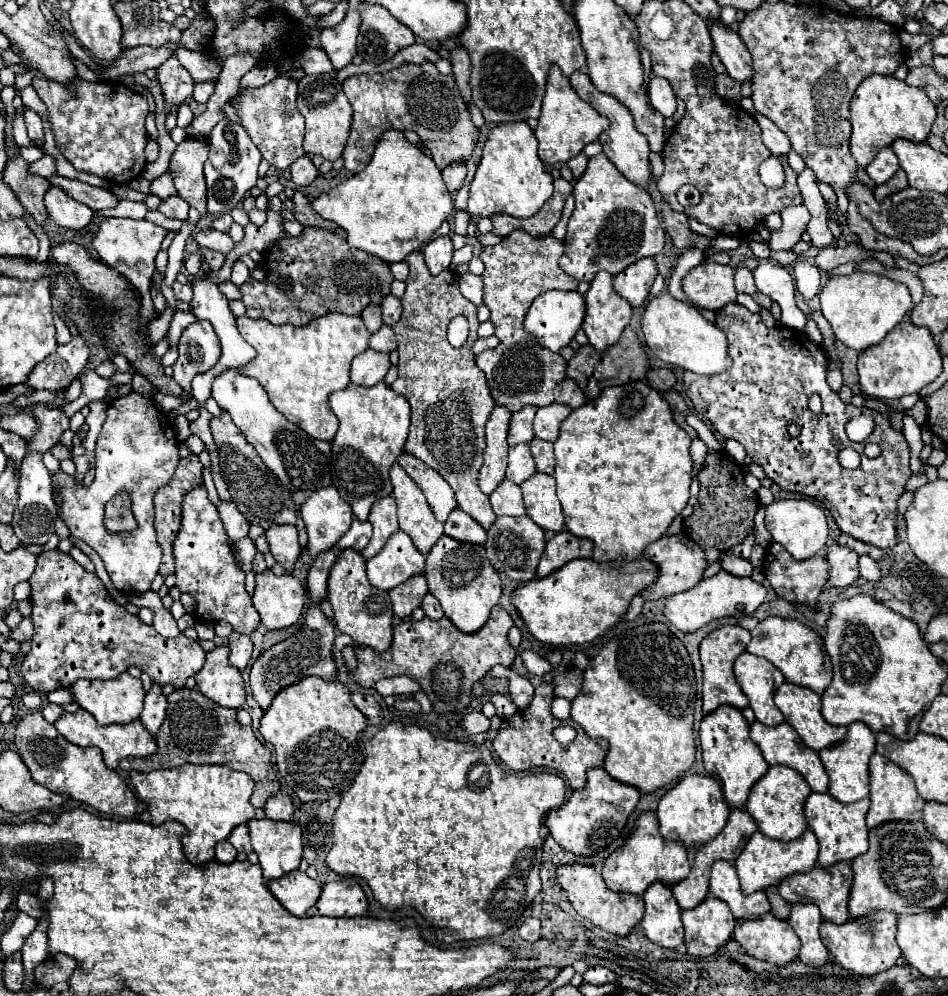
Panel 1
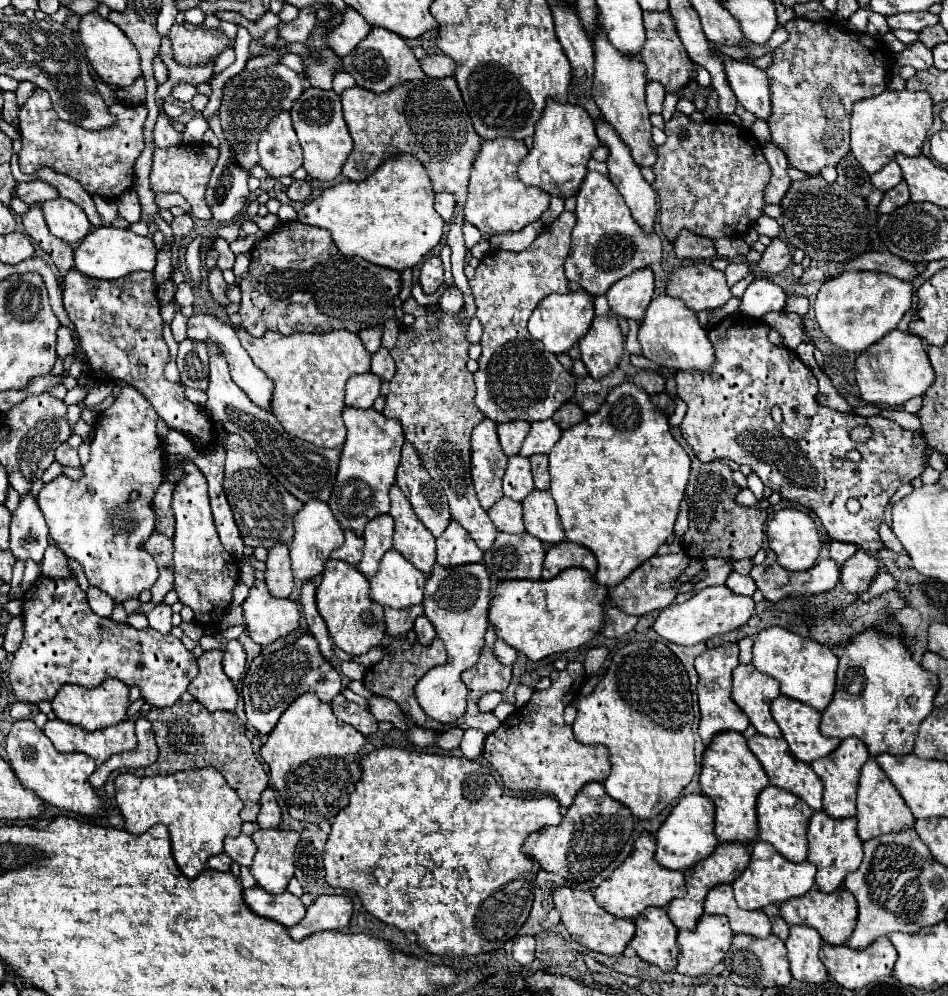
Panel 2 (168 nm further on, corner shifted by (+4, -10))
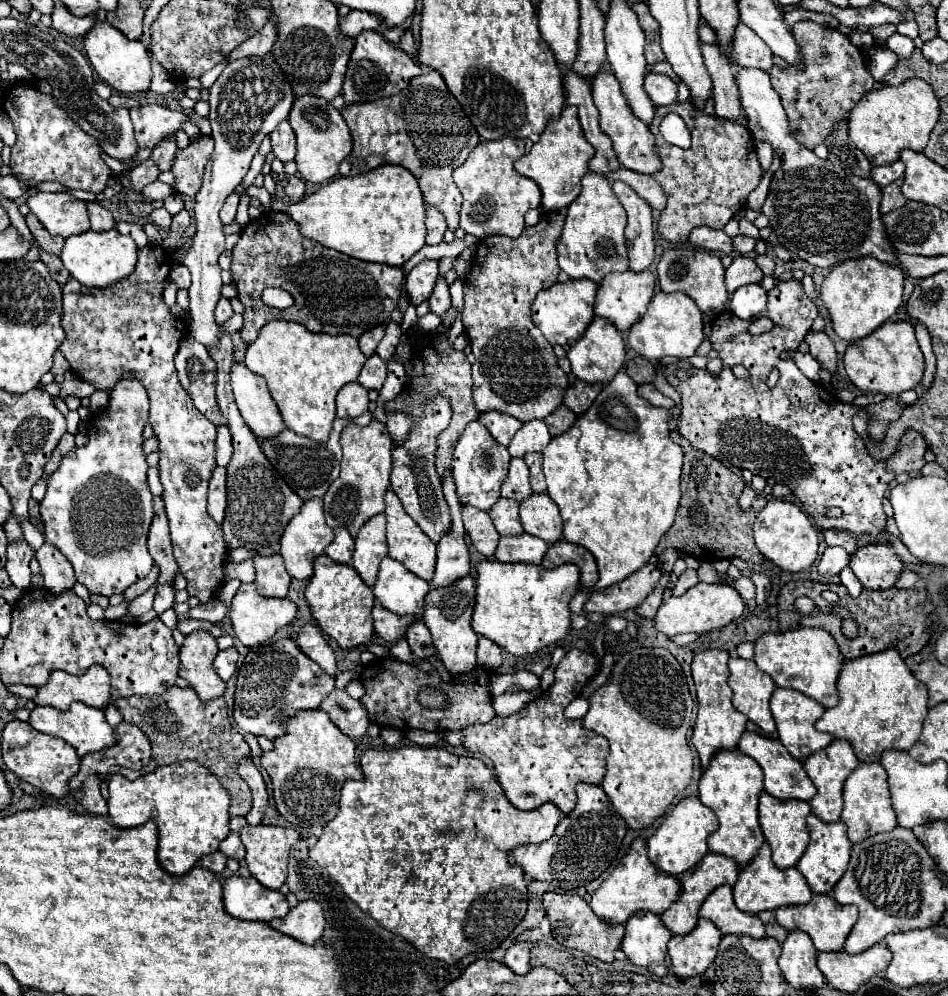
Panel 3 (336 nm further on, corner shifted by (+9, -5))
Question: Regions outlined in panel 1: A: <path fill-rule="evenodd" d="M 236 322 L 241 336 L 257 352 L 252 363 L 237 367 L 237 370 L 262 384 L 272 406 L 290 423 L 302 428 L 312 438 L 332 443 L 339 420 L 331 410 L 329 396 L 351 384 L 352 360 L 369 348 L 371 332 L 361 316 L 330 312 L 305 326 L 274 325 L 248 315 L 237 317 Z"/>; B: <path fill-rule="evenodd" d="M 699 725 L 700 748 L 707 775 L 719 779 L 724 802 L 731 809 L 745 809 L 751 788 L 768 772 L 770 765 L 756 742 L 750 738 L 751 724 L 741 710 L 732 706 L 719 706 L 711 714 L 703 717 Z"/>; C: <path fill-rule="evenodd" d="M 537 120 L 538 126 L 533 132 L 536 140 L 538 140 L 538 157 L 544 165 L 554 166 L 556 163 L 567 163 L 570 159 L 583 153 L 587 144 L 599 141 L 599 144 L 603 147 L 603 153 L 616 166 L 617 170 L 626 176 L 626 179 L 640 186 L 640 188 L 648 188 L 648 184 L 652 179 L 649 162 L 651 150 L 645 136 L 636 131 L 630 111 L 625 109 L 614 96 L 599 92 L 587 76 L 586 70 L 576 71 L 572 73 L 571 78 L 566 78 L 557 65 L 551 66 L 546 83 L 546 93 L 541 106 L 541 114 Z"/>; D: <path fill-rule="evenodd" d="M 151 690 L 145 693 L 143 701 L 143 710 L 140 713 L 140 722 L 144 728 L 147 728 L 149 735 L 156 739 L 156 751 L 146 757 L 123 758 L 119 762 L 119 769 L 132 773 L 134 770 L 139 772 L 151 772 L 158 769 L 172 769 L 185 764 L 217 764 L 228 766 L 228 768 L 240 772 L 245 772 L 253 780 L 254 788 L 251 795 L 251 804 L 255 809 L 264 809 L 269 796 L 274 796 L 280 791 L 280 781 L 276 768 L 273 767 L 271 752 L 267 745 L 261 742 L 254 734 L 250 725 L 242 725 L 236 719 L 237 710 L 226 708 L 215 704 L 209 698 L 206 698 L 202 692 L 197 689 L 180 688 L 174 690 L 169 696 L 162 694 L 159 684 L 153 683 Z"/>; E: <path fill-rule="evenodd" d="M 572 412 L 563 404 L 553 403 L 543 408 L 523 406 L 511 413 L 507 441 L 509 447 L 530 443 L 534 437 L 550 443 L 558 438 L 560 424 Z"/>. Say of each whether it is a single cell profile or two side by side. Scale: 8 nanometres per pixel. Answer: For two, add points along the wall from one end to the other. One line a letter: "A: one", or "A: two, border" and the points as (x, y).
A: one
B: one
C: two, border (569, 78), (569, 83), (575, 93), (608, 121), (608, 127), (599, 135), (599, 140)
D: two, border (167, 696), (165, 698), (165, 714), (155, 736)
E: two, border (538, 408), (532, 421), (532, 431), (535, 436)

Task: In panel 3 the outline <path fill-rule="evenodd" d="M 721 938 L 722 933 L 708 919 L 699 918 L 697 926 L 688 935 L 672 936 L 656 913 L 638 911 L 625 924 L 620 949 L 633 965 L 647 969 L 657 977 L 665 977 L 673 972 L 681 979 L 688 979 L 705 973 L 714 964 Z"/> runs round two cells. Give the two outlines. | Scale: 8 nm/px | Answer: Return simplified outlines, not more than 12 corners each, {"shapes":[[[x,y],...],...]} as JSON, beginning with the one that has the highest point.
{"shapes":[[[638,911],[620,949],[657,977],[672,972],[671,931],[660,916]],[[702,918],[688,935],[667,945],[672,972],[681,979],[705,973],[721,938]]]}

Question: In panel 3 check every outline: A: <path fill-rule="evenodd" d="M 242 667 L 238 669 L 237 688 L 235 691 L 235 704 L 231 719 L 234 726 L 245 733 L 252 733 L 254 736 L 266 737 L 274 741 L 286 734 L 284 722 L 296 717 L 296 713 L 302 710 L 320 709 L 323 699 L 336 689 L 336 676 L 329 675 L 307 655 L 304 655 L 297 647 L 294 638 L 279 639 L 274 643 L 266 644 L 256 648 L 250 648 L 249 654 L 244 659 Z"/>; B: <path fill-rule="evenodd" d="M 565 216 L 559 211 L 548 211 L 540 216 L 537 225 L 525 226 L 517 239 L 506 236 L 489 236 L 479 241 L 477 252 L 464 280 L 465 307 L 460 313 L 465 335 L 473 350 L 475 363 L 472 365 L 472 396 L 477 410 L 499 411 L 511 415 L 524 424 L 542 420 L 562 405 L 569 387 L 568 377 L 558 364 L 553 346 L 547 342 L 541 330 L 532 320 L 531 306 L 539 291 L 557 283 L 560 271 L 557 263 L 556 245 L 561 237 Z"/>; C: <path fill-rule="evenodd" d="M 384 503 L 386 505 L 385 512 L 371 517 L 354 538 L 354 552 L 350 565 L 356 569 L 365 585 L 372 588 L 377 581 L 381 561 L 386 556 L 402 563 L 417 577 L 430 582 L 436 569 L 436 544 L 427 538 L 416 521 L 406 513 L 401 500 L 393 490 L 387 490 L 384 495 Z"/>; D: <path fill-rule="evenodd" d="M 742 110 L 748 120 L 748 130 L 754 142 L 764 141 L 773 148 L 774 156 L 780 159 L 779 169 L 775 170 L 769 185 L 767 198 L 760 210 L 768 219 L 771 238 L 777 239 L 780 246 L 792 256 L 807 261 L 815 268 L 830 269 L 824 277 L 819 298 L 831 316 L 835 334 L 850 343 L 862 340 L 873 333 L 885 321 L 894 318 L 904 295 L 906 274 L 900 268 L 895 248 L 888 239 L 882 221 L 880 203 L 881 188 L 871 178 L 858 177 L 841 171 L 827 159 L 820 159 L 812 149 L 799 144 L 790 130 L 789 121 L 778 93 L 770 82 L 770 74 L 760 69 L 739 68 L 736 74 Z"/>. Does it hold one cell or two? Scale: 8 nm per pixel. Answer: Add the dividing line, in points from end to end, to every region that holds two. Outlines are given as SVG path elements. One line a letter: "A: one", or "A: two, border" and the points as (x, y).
A: one
B: one
C: two, border (384, 513), (385, 541), (388, 555)
D: two, border (899, 266), (874, 256), (863, 255), (848, 258), (829, 268)

